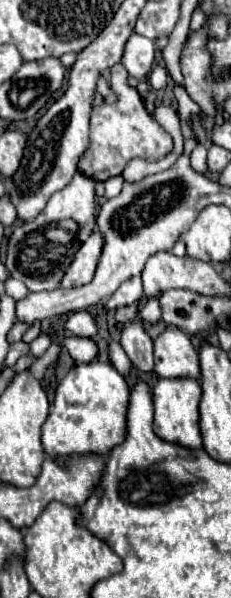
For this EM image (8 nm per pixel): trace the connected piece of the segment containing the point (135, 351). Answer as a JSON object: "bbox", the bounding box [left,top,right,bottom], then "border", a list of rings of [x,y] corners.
{"bbox":[120,317,154,373],"border":[[[136,317],[120,331],[120,345],[124,347],[128,359],[140,373],[154,371],[154,355],[152,355],[152,339],[148,337],[146,325]]]}

